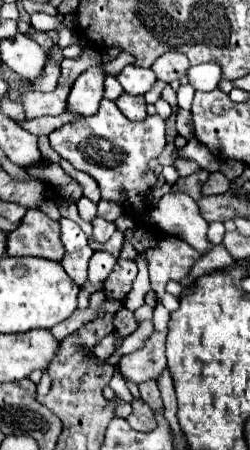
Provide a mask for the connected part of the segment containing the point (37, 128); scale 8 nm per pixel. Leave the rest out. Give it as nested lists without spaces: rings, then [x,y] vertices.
[[[64,112],[62,116],[56,116],[56,118],[44,116],[44,118],[26,120],[26,122],[22,122],[22,128],[26,128],[28,132],[40,136],[40,134],[50,134],[52,130],[60,128],[62,124],[68,124],[68,122],[72,122],[72,120],[82,120],[82,118],[84,118],[84,116],[76,116],[74,112]]]

